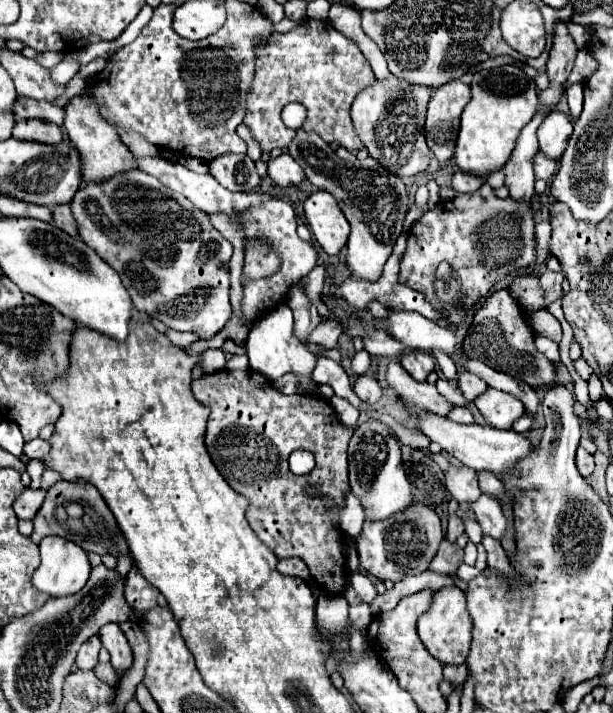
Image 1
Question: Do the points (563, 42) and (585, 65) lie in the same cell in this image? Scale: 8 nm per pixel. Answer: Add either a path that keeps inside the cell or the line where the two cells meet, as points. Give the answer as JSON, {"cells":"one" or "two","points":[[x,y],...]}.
{"cells":"two","points":[[567,86],[569,76],[572,74],[575,65],[575,60],[577,57],[577,52],[579,50]]}

